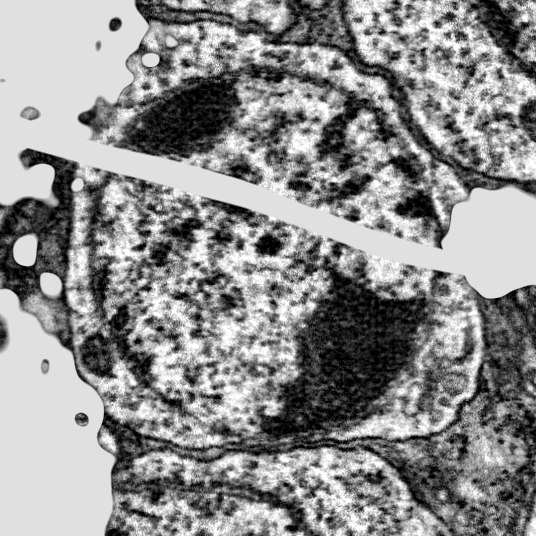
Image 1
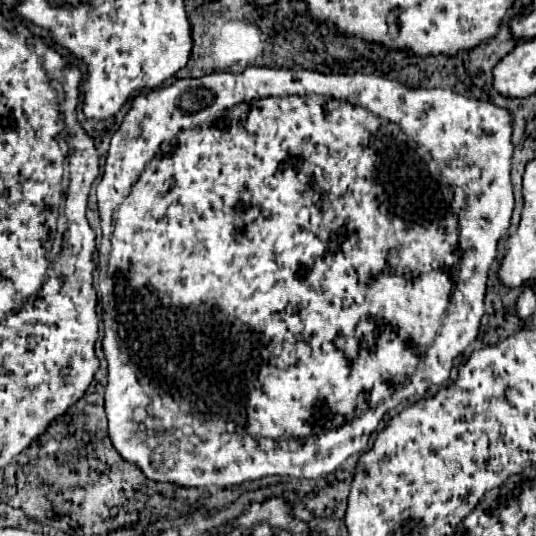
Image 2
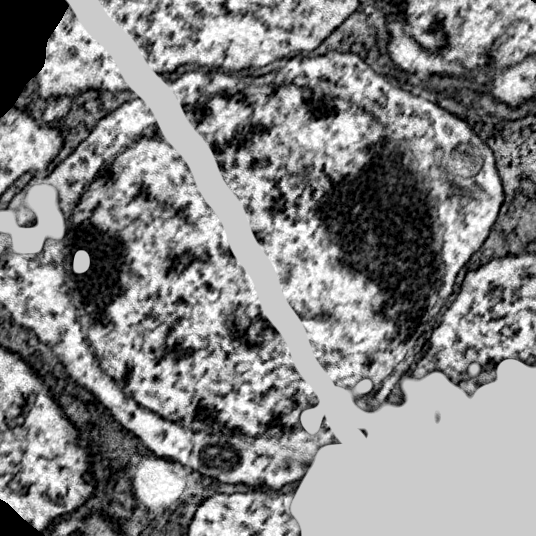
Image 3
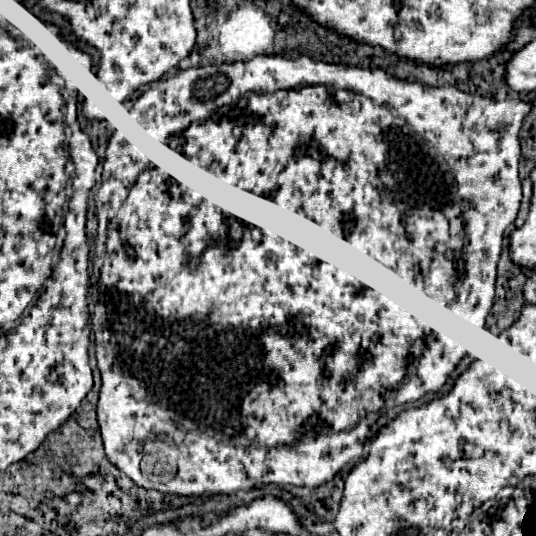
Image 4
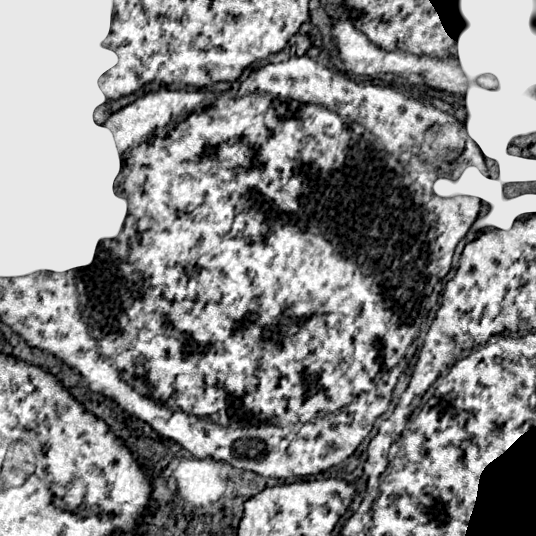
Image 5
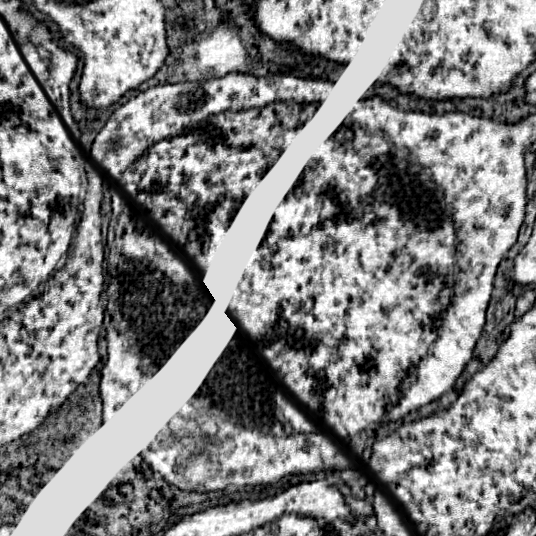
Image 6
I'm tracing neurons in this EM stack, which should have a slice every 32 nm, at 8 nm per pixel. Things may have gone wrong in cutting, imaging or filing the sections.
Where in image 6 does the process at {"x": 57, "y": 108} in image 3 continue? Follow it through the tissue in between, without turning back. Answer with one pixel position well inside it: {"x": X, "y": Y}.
{"x": 526, "y": 302}

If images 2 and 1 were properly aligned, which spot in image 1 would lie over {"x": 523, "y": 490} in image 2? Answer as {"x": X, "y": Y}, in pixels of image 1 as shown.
{"x": 494, "y": 4}

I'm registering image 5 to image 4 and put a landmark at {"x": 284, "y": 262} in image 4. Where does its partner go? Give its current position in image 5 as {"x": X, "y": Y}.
{"x": 241, "y": 271}

